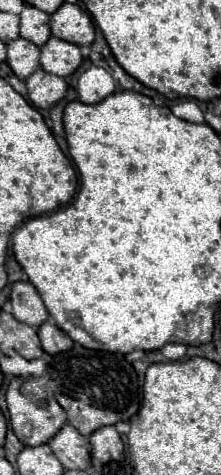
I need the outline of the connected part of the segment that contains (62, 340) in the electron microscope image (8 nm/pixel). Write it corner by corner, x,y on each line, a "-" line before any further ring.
43,322
39,328
37,328
37,334
39,334
39,340
41,340
41,346
47,354
53,354
53,352
63,352
67,348
71,348
73,340
61,332
53,322

